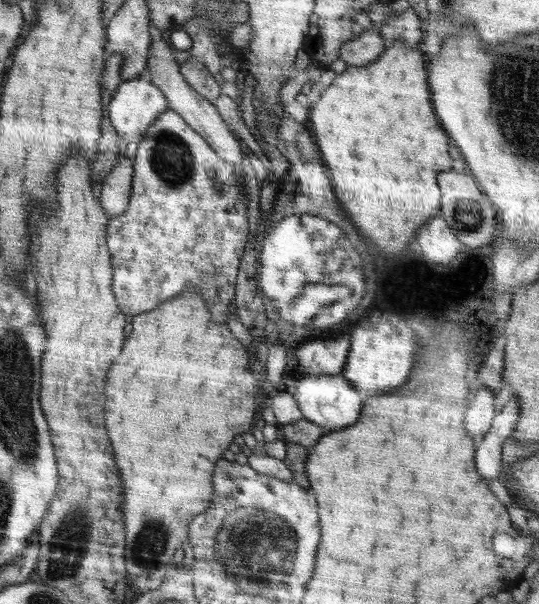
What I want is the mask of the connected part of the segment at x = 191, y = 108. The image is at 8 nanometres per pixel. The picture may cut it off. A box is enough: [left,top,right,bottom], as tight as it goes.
[144,28,245,184]

